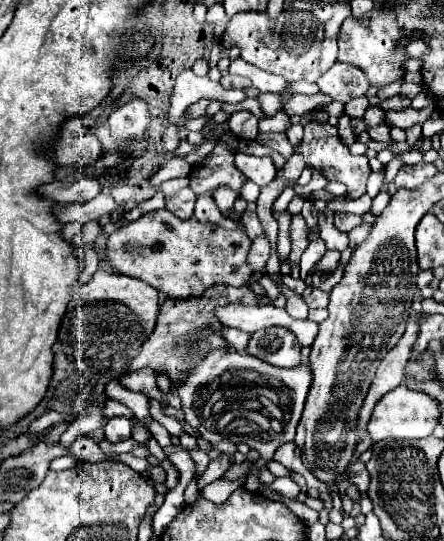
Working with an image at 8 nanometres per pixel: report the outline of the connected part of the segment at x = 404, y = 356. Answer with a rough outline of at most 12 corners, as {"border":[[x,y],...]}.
{"border":[[425,313],[409,319],[399,345],[381,361],[359,409],[357,443],[367,433],[375,403],[405,379],[405,361]]}

